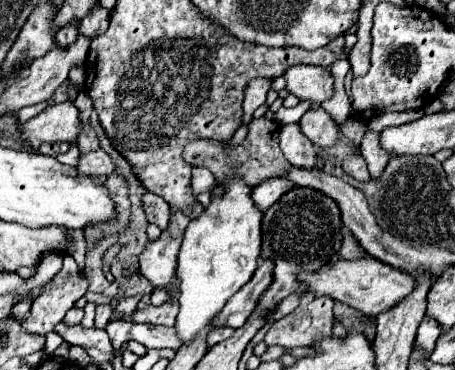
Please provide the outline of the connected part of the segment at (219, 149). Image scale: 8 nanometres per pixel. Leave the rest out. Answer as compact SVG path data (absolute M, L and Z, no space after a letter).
M253 118L249 124L247 138L237 146L231 146L227 142L215 142L215 140L213 142L197 140L197 142L187 144L183 148L183 152L189 154L189 162L211 164L211 172L215 174L215 178L219 182L237 170L239 174L243 174L243 178L249 186L257 186L269 178L281 178L291 170L291 164L285 160L285 156L279 148L279 124L275 120L267 120L267 118Z

